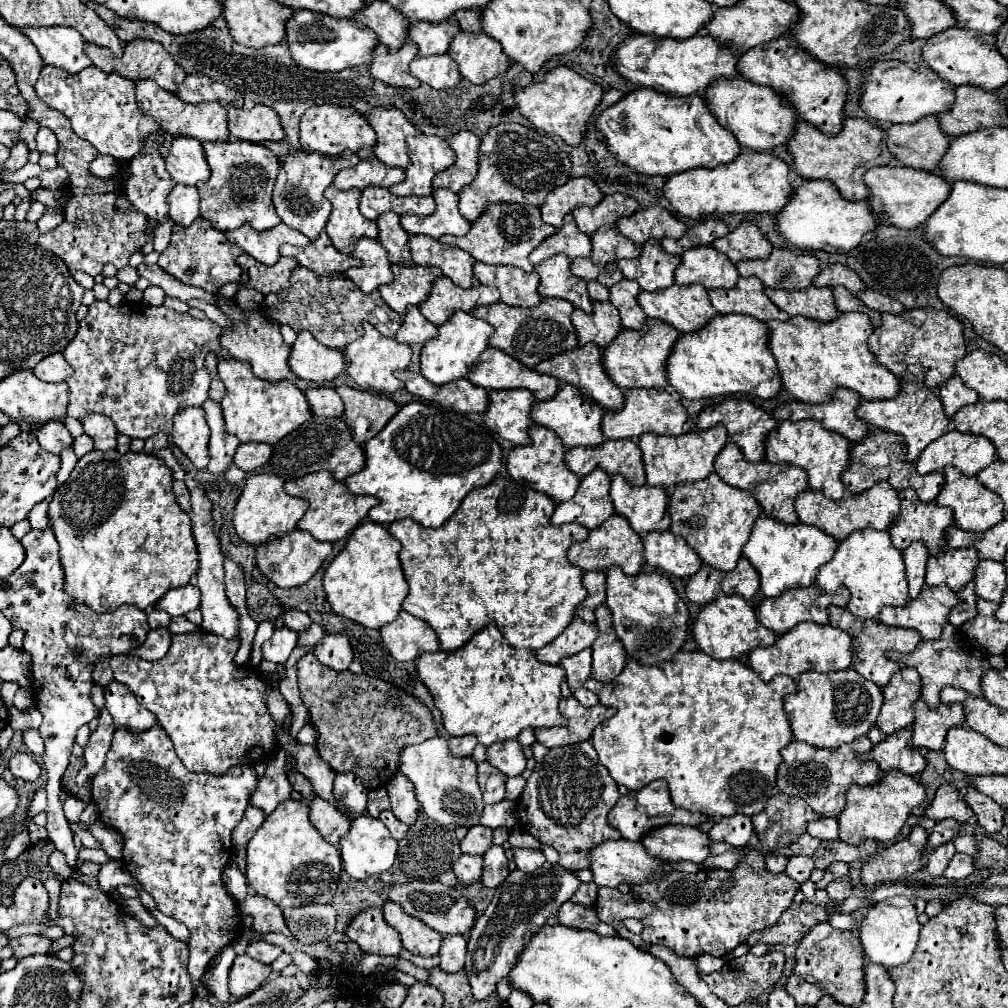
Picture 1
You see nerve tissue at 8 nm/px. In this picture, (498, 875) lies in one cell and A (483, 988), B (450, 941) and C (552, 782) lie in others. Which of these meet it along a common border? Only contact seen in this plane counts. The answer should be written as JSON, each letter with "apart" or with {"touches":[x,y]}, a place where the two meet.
{"A":{"touches":[503,880]},"B":"apart","C":"apart"}

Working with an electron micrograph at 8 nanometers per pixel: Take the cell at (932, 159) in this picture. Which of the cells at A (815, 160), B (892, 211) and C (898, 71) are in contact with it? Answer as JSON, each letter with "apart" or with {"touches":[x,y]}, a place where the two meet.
{"A":{"touches":[888,145]},"B":{"touches":[916,168]},"C":{"touches":[912,123]}}

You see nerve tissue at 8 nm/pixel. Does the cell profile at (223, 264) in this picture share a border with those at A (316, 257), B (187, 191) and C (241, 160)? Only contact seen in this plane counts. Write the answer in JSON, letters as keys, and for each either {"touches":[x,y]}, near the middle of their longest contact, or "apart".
{"A":"apart","B":{"touches":[189,225]},"C":{"touches":[212,224]}}

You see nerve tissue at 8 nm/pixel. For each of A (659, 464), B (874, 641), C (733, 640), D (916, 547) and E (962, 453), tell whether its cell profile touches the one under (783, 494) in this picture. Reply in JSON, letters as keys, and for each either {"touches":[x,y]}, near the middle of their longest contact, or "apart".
{"A":{"touches":[717,455]},"B":"apart","C":"apart","D":"apart","E":"apart"}

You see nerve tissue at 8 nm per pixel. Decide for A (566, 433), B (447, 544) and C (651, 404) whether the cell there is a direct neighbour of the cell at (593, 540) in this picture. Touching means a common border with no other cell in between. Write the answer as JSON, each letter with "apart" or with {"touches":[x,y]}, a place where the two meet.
{"A":"apart","B":{"touches":[570,546]},"C":"apart"}

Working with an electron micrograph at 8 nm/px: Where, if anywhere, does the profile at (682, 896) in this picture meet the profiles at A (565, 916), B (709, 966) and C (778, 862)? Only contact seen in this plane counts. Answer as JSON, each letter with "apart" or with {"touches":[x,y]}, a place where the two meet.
{"A":{"touches":[596,914]},"B":{"touches":[712,955]},"C":{"touches":[768,868]}}

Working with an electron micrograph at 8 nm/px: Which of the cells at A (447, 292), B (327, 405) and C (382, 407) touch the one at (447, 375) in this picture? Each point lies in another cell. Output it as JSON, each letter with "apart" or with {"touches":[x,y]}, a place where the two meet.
{"A":{"touches":[453,313]},"B":"apart","C":"apart"}

